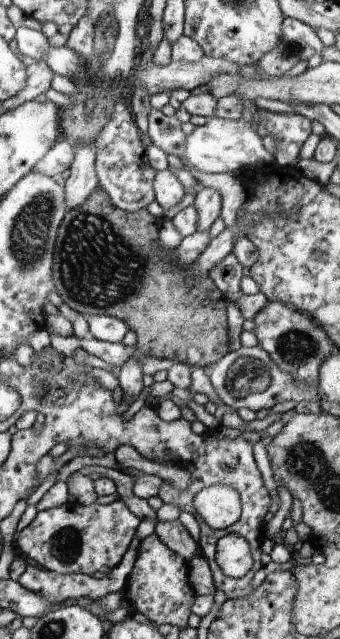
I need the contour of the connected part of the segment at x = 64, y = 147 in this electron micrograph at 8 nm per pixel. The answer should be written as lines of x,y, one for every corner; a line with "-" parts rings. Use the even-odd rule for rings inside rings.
60,137
52,145
52,148
35,164
32,171
57,177
64,170
70,170
74,158
74,146
67,138

